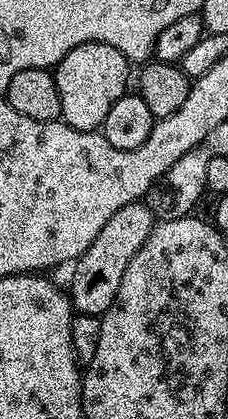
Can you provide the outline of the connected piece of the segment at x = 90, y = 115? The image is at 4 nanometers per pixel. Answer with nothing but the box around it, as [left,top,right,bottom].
[53,42,131,130]

